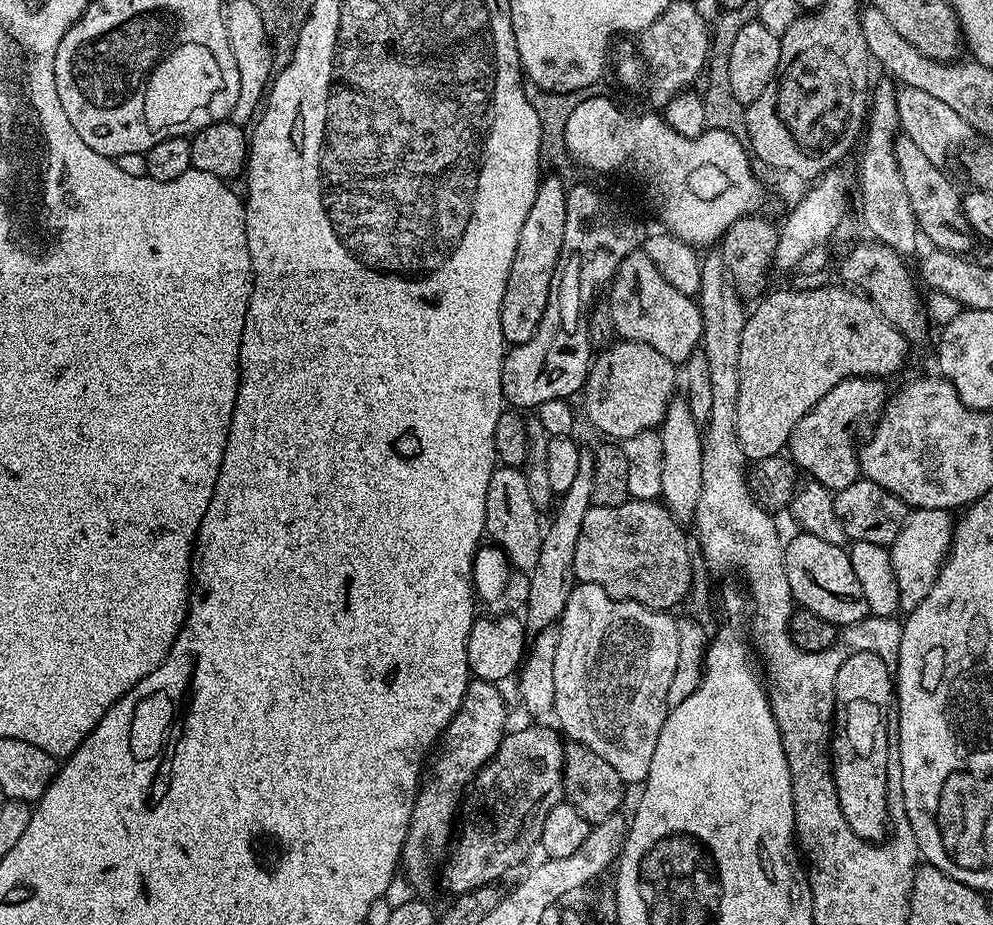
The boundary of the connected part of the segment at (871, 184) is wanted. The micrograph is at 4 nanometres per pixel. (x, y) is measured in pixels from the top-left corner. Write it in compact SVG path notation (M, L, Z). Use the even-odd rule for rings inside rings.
M884 78L877 88L875 85L871 89L866 133L862 138L864 153L860 156L860 204L864 224L869 231L867 233L880 243L890 246L902 258L909 258L918 248L920 231L895 160L895 140L902 132L897 93L897 85L888 78Z

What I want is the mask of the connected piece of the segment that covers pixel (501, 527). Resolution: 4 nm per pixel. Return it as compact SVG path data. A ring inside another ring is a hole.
M497 466L490 474L490 486L486 486L484 530L490 537L491 543L506 553L508 563L513 569L530 570L538 562L542 546L540 516L541 513L534 506L534 498L530 498L530 486L523 471L518 468Z

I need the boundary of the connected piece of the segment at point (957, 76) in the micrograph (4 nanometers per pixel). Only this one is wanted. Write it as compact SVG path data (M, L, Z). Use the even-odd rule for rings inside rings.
M865 7L860 13L860 21L862 22L862 34L866 38L869 57L875 63L877 60L889 72L885 73L893 81L899 82L905 88L917 88L934 94L935 97L946 102L951 109L962 110L964 84L973 84L976 80L975 62L960 64L961 62L941 62L926 58L918 50L914 50L914 46L910 46L910 42L906 42L906 38L902 38L902 34L898 34L898 30L894 30L894 26L890 26L890 22L886 22L882 10L877 8Z

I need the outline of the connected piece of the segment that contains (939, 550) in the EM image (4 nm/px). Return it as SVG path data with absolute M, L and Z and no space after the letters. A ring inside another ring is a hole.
M913 508L907 513L904 525L890 545L894 578L898 578L898 602L900 612L907 614L922 606L922 598L934 590L934 582L940 573L949 548L952 547L954 516L949 509L926 510Z

